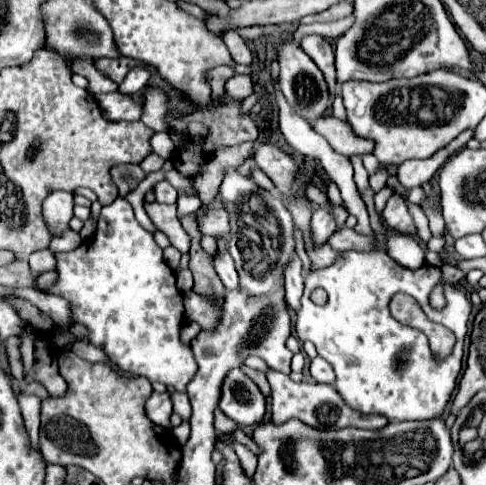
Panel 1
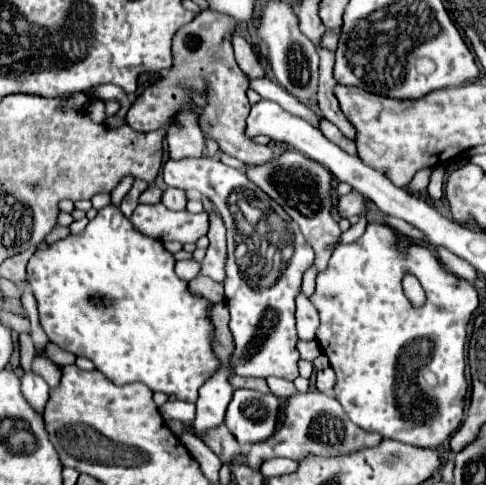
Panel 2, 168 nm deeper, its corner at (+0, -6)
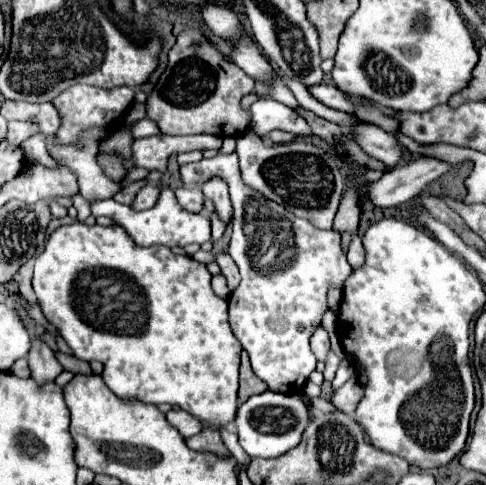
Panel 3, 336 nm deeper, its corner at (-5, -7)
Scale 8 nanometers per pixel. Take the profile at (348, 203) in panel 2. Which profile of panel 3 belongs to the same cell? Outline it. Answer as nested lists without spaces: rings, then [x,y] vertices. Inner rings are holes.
[[[420,158],[408,166],[396,166],[392,172],[372,182],[366,188],[364,196],[378,208],[396,208],[416,198],[424,190],[424,186],[428,186],[448,170],[448,162],[440,162],[436,158]]]

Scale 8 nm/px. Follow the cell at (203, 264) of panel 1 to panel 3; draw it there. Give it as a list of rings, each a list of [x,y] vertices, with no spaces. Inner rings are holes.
[[[242,350],[242,356],[240,356],[240,390],[238,390],[238,398],[242,402],[246,402],[250,396],[254,394],[260,394],[268,390],[266,382],[260,380],[252,368],[250,368],[250,360],[248,360],[248,354]]]

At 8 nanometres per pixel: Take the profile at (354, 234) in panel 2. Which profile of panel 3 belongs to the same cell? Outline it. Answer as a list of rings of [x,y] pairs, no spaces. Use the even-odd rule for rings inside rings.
[[[218,154],[216,158],[204,158],[200,162],[182,164],[180,166],[182,184],[204,184],[212,178],[224,178],[230,190],[230,200],[234,208],[232,220],[232,238],[230,238],[230,256],[240,270],[240,284],[228,296],[228,314],[234,336],[250,354],[252,370],[258,378],[262,378],[270,390],[284,394],[302,392],[310,372],[316,368],[316,356],[310,350],[310,336],[314,328],[320,324],[324,310],[328,308],[326,292],[330,286],[342,288],[342,282],[352,272],[346,250],[342,248],[342,238],[336,230],[318,230],[308,220],[294,216],[284,206],[260,196],[260,192],[252,192],[240,176],[238,156],[236,154]]]

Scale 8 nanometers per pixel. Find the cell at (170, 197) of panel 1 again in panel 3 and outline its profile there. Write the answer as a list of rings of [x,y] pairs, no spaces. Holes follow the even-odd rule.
[[[178,188],[176,192],[176,200],[178,200],[178,204],[184,208],[184,210],[188,210],[188,212],[202,212],[202,202],[204,202],[204,196],[202,196],[202,192],[200,190],[196,190],[196,188]]]

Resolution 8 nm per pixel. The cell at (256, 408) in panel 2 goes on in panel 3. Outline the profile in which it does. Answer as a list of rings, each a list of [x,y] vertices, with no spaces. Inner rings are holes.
[[[266,390],[238,406],[234,424],[238,430],[238,442],[250,458],[276,458],[300,442],[300,436],[308,424],[308,408],[300,394],[286,396]]]

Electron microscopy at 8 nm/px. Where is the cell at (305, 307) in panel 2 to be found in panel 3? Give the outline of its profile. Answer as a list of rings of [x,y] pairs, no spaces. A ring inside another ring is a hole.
[[[316,326],[316,332],[312,334],[310,346],[312,346],[312,352],[316,354],[316,358],[324,362],[328,350],[330,350],[330,336],[328,336],[328,332],[322,326]]]

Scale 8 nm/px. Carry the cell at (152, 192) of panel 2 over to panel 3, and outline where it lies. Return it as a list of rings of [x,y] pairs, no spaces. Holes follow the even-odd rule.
[[[148,184],[148,186],[144,186],[144,188],[138,192],[136,200],[132,202],[132,208],[134,208],[134,210],[148,210],[148,208],[152,208],[152,206],[158,202],[158,196],[160,196],[160,188]]]

